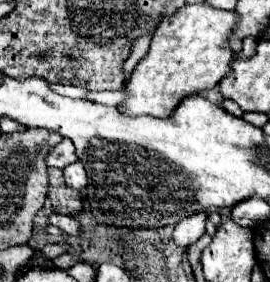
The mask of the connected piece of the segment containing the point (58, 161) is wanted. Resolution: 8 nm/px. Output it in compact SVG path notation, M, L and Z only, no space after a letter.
M67 138L47 154L47 166L55 166L55 168L65 168L67 164L71 164L75 160L77 160L77 156L75 156L73 142Z

